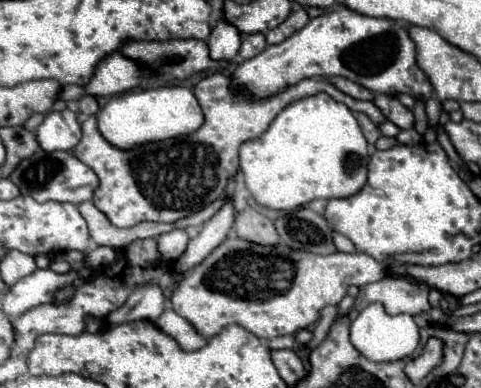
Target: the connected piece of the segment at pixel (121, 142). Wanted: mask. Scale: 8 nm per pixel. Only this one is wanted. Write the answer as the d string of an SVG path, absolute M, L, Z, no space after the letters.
M182 85L142 89L142 91L124 91L114 95L98 111L98 129L108 143L118 149L130 149L150 141L162 141L178 135L196 131L204 123L202 109L194 93Z

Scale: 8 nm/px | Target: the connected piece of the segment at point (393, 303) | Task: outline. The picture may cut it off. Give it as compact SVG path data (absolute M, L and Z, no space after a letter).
M384 277L360 289L358 299L362 303L382 303L388 315L418 315L430 311L428 291L426 283L414 285L400 277Z

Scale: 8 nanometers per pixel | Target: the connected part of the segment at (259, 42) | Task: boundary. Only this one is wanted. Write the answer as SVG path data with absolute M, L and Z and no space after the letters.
M262 33L244 35L242 47L240 47L240 55L242 55L242 59L252 59L252 57L258 55L260 51L264 51L264 47L266 47L266 39L264 39Z

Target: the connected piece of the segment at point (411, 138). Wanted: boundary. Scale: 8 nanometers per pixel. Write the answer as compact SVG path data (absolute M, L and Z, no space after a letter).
M414 128L408 130L401 130L396 136L399 144L404 145L419 145L423 142L423 137Z

